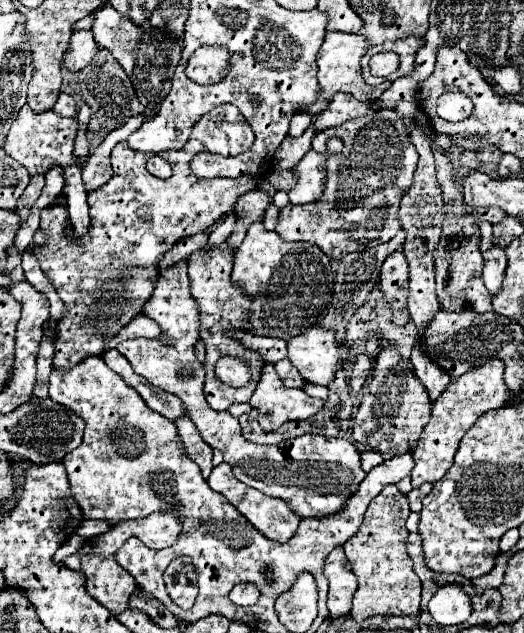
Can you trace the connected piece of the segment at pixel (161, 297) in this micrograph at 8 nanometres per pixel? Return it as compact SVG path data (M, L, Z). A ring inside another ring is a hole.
M186 260L172 264L158 274L152 300L144 304L142 314L160 324L164 336L170 338L170 344L164 344L162 340L134 338L118 344L116 350L128 358L136 374L144 376L152 386L176 394L184 402L188 418L196 424L204 442L224 454L224 462L232 466L232 472L240 478L240 482L262 490L268 496L286 500L300 518L334 516L344 508L346 500L356 494L360 482L366 476L360 466L358 448L350 440L304 434L292 440L284 440L276 446L256 446L242 436L240 424L234 416L228 412L216 412L208 406L202 392L204 366L196 360L194 354L194 346L200 340L200 310L194 296L190 294Z

